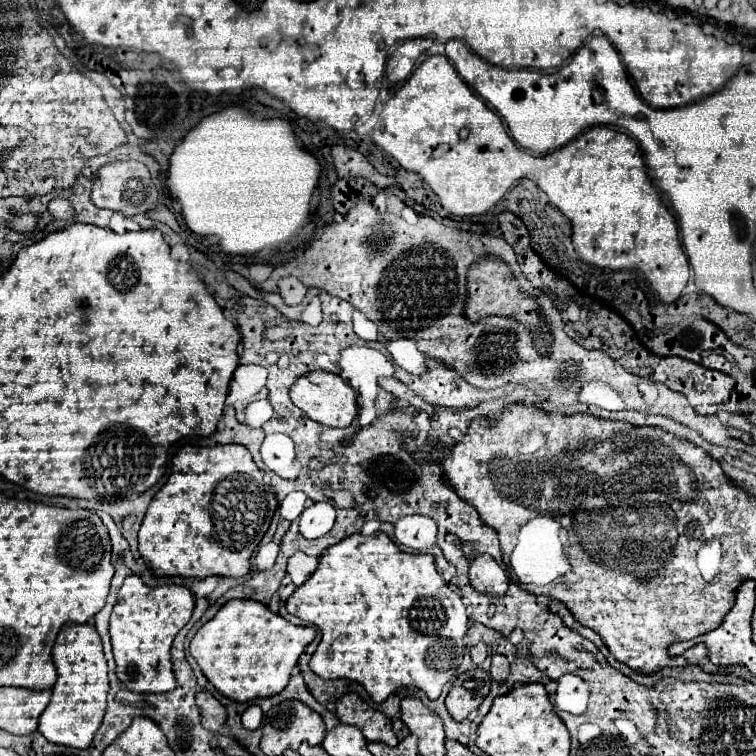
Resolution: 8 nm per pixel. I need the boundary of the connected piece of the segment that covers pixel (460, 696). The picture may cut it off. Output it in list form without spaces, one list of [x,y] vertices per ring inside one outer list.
[[[473,669],[461,673],[455,683],[449,689],[449,695],[445,699],[447,711],[455,721],[463,721],[469,717],[471,711],[475,711],[483,699],[489,693],[489,673],[483,669]]]

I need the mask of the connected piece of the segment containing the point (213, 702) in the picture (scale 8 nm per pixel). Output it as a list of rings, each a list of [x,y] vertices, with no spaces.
[[[209,691],[197,693],[197,705],[201,709],[201,725],[211,733],[217,733],[227,721],[227,709]]]

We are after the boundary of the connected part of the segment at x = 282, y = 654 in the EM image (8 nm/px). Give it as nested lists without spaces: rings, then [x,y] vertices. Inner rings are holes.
[[[231,599],[195,633],[189,653],[221,695],[245,703],[281,693],[299,655],[313,639],[313,627],[293,625],[255,599]]]

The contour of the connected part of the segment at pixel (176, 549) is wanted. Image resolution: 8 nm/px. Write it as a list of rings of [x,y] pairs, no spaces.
[[[183,445],[173,457],[173,473],[157,491],[139,529],[139,553],[151,563],[157,577],[181,575],[205,579],[209,575],[243,577],[249,573],[249,559],[261,537],[269,529],[277,497],[263,481],[263,471],[251,459],[251,453],[241,445],[191,447]]]

